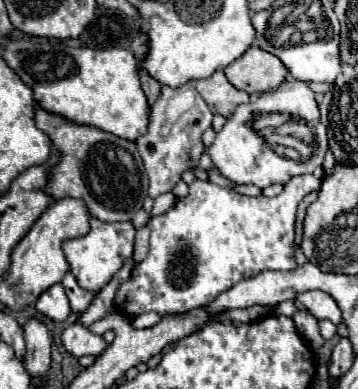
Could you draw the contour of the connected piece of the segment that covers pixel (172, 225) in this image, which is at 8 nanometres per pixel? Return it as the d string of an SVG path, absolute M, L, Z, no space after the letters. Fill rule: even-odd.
M299 175L291 179L283 191L269 199L269 197L247 197L241 193L233 193L231 189L219 187L213 181L195 179L189 185L189 195L177 199L177 203L163 215L149 219L151 239L147 257L135 265L131 277L117 287L115 293L115 311L127 317L137 317L147 311L157 311L161 315L167 313L185 313L197 307L205 307L215 299L215 295L227 291L235 283L247 277L255 277L261 271L289 271L295 269L295 215L297 205L305 195L311 191L319 191L321 181L313 175Z

